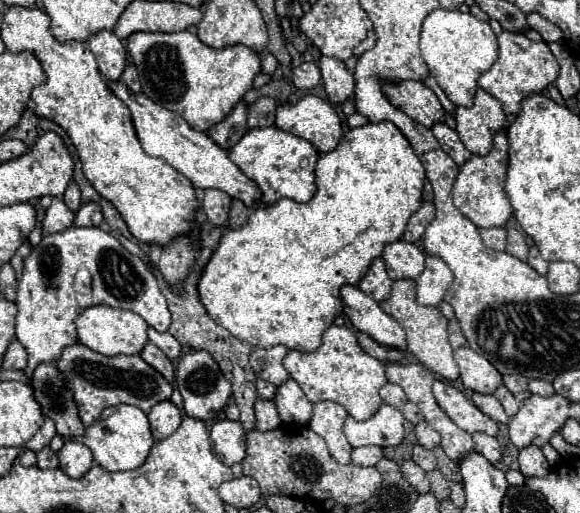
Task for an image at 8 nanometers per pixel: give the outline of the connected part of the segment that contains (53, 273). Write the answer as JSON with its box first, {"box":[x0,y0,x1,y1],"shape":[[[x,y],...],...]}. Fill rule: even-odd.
{"box":[17,227,171,369],"shape":[[[69,227],[61,233],[51,233],[25,259],[23,277],[17,287],[17,339],[29,353],[29,365],[35,369],[43,361],[57,361],[61,351],[77,343],[75,319],[81,311],[93,305],[109,305],[115,309],[127,309],[141,315],[155,331],[167,331],[171,325],[171,313],[167,301],[159,291],[157,279],[149,265],[131,255],[117,237],[99,227]],[[87,267],[93,277],[91,293],[83,295],[75,291],[75,273]]]}

